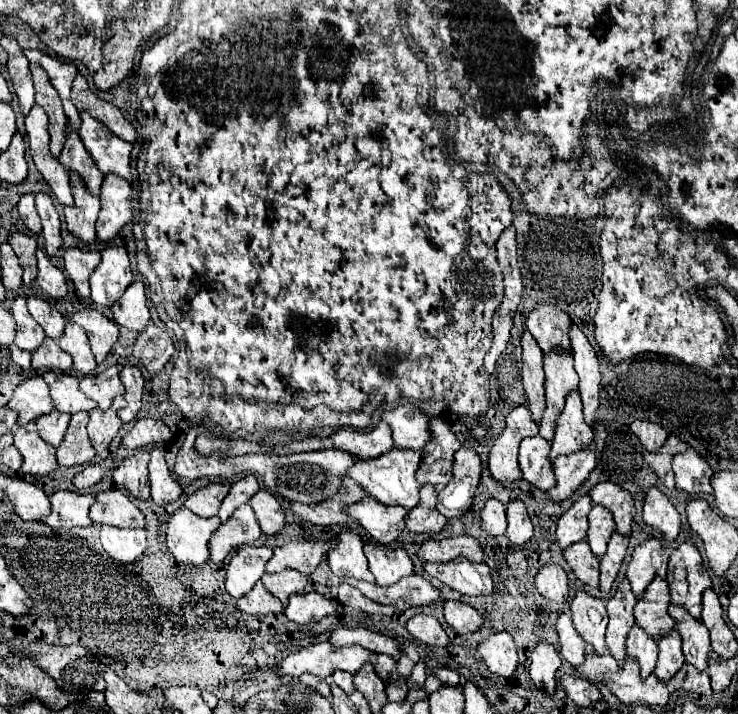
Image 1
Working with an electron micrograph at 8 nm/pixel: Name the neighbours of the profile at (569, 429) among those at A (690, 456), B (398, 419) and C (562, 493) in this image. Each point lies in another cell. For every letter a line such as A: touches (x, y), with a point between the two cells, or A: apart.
A: apart
B: apart
C: touches (572, 452)

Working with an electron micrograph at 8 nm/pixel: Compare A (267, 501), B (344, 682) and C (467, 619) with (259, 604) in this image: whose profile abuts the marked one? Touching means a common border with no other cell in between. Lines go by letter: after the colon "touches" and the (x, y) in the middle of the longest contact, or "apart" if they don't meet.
A: apart
B: apart
C: apart

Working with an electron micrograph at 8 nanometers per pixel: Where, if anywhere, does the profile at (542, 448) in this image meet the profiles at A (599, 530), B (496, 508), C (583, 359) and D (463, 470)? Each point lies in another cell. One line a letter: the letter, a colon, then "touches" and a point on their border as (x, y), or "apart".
A: apart
B: apart
C: apart
D: apart

